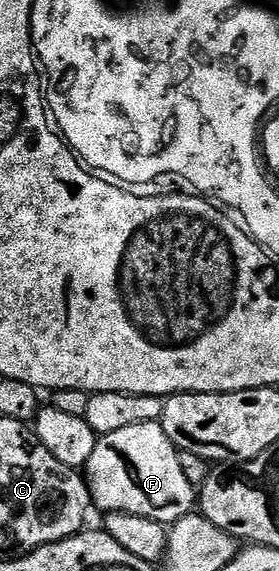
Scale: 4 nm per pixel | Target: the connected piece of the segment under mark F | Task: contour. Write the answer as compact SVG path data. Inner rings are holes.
M156 420L98 436L83 475L89 485L92 507L101 508L102 513L135 514L139 518L151 518L151 522L172 526L179 518L190 515L199 500L198 489L187 482L179 466L179 449Z

